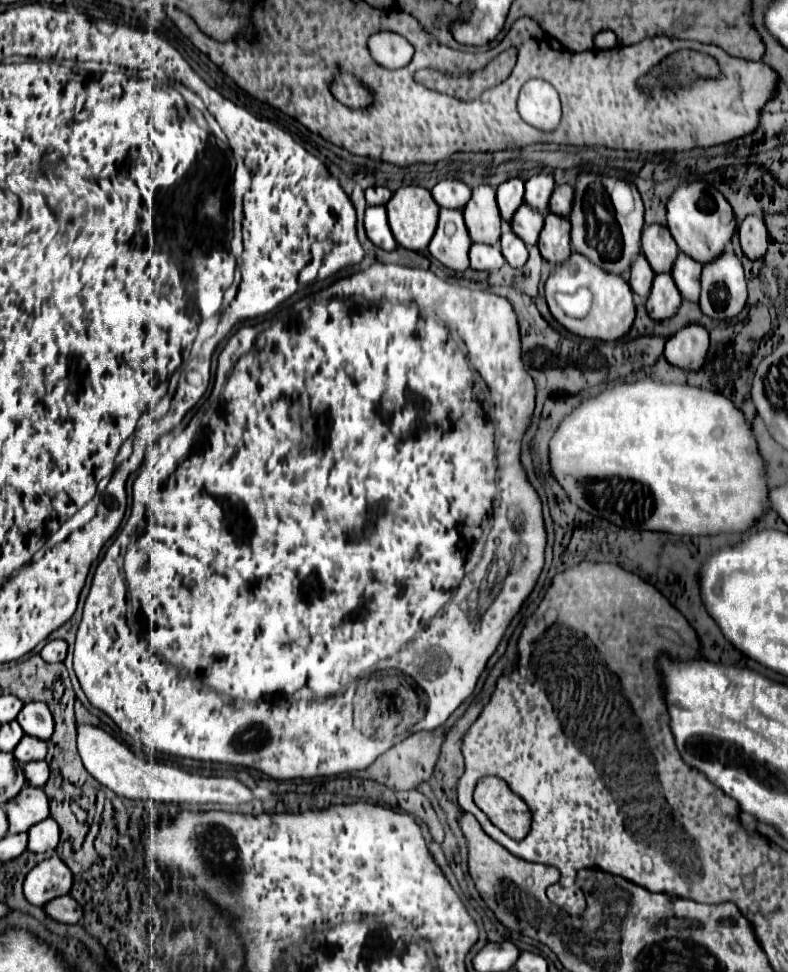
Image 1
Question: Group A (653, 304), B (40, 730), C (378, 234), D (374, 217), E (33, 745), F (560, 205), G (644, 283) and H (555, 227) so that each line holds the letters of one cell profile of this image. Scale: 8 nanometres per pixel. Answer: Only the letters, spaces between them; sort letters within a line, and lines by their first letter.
A
B
C D
E
F
G
H

